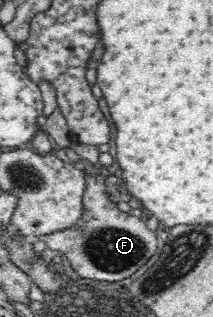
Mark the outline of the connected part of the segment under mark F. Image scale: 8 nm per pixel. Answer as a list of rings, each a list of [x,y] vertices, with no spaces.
[[[86,173],[84,178],[84,212],[80,220],[70,228],[24,238],[24,242],[34,245],[38,240],[43,241],[48,250],[63,254],[72,269],[82,278],[106,282],[130,278],[134,271],[138,271],[158,251],[156,233],[148,229],[140,218],[118,210],[117,203],[113,203],[106,193],[102,175]]]

